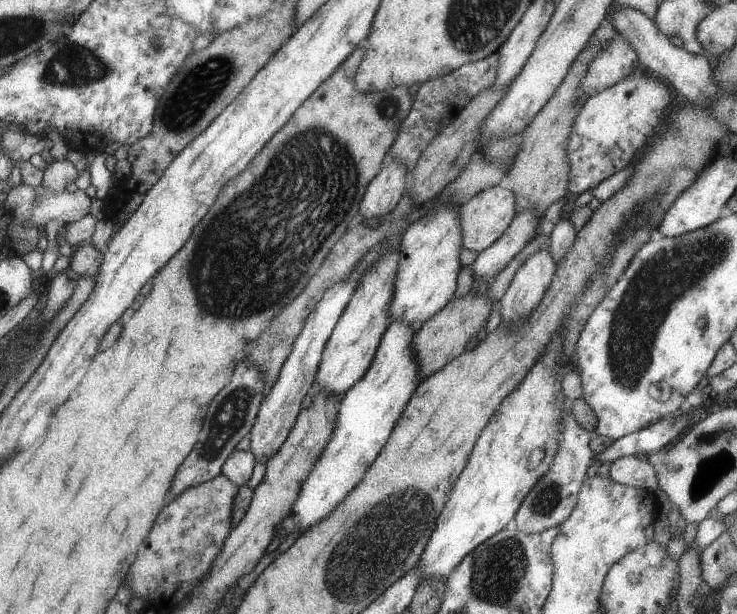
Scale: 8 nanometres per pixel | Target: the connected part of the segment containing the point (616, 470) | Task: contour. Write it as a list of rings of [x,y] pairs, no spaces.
[[[626,455],[611,462],[609,476],[614,482],[637,489],[654,492],[659,487],[657,472],[644,456]]]

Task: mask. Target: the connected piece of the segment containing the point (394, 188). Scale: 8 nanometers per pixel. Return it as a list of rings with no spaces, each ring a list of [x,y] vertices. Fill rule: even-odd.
[[[386,160],[381,171],[366,186],[359,206],[359,212],[364,219],[378,219],[394,210],[406,192],[408,176],[401,163]]]

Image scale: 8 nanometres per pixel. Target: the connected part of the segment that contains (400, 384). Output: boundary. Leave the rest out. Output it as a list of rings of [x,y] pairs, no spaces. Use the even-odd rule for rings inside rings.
[[[398,319],[387,326],[366,374],[341,398],[332,438],[302,483],[297,501],[291,506],[290,514],[280,523],[279,528],[275,531],[275,536],[282,532],[284,539],[295,530],[301,530],[302,534],[307,528],[313,527],[318,521],[321,521],[362,480],[362,476],[370,468],[371,462],[380,454],[393,426],[396,426],[400,415],[407,407],[407,402],[423,381],[412,346],[412,339],[416,332],[418,330],[415,330],[411,324]]]

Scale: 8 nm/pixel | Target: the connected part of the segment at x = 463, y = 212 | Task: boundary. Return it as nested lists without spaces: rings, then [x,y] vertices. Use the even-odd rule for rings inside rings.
[[[506,183],[486,187],[460,206],[459,213],[464,248],[480,254],[504,234],[512,219],[517,215],[515,194],[511,192]]]

